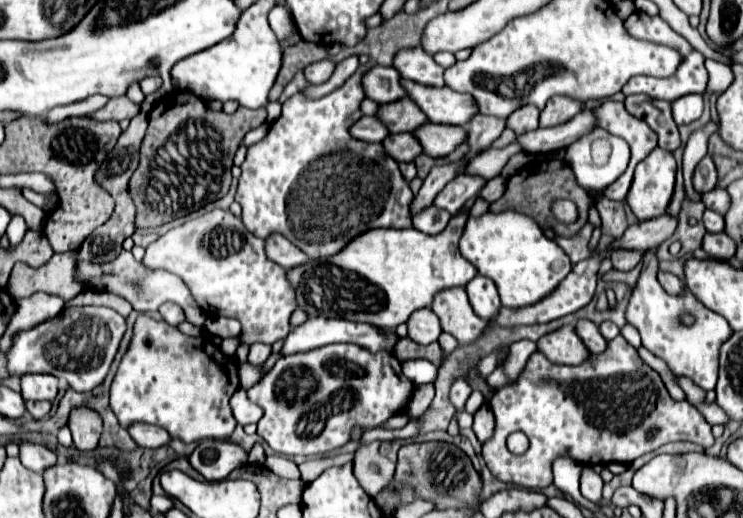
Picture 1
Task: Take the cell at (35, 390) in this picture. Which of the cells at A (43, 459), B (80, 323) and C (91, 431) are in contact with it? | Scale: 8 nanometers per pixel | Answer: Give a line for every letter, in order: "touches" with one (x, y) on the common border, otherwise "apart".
A: apart
B: touches (42, 373)
C: apart

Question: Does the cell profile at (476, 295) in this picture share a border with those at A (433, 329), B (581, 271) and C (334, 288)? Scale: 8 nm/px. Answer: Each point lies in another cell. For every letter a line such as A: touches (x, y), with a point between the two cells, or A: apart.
A: apart
B: touches (497, 315)
C: touches (470, 280)

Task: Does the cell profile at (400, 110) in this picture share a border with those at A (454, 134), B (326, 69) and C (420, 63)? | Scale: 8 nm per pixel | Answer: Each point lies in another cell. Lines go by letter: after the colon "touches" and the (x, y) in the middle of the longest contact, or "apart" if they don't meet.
A: touches (420, 126)
B: apart
C: apart

